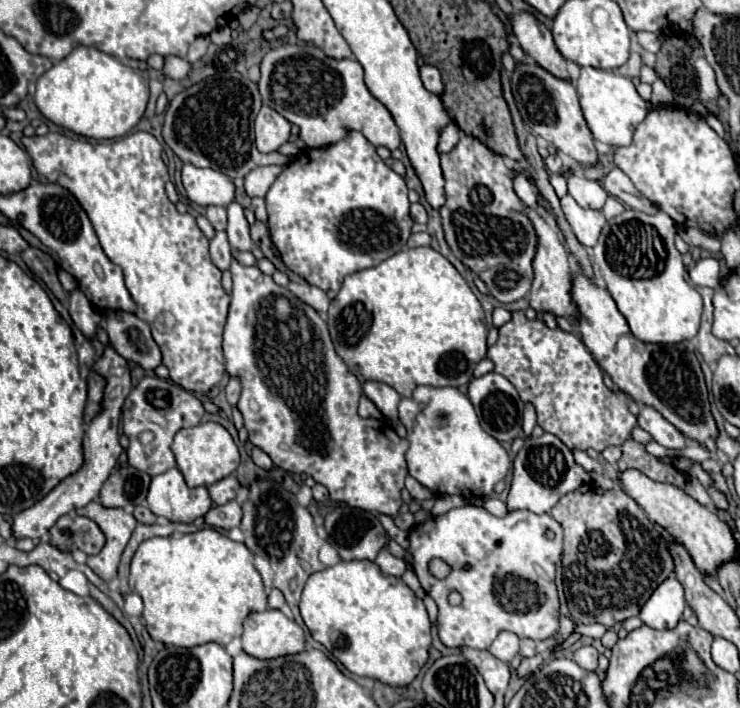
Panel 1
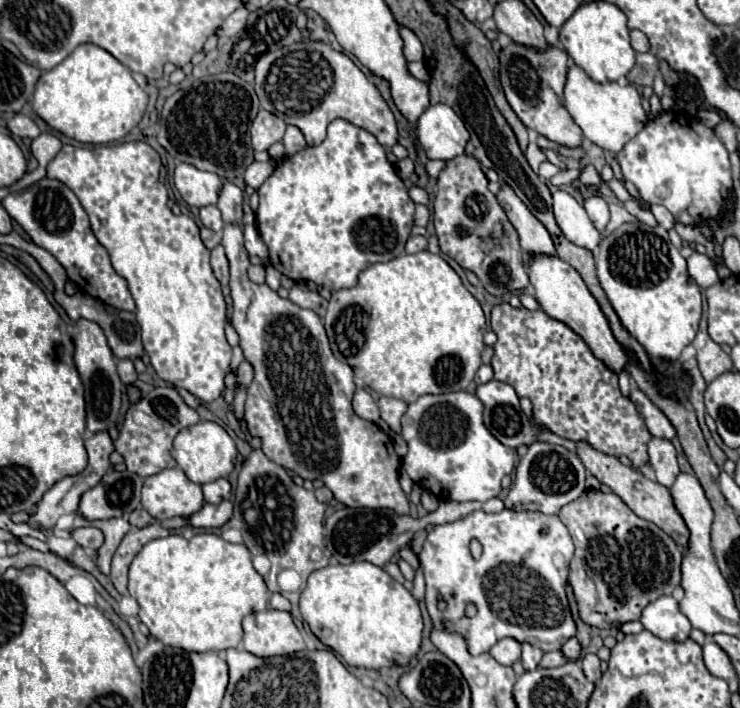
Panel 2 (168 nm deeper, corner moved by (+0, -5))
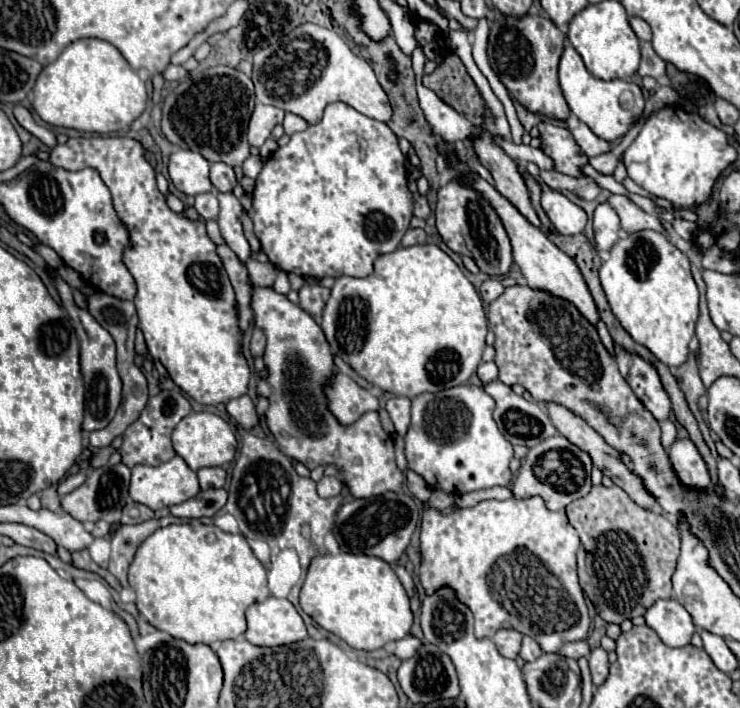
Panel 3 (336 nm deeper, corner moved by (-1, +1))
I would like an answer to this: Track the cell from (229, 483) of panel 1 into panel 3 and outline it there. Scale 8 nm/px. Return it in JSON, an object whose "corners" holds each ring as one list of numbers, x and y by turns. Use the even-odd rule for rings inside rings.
{"corners":[[201,468,197,470,201,490,221,488,225,484,225,470,223,468]]}

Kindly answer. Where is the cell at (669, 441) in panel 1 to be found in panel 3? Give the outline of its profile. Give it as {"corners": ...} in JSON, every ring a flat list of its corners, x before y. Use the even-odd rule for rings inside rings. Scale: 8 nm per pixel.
{"corners":[[615,346,615,360,621,376,627,380,635,396,643,402,643,406,661,422,671,414,671,400,665,388,661,386,657,370,653,370,651,362,645,358,637,358,637,354,629,354,629,350,621,350]]}

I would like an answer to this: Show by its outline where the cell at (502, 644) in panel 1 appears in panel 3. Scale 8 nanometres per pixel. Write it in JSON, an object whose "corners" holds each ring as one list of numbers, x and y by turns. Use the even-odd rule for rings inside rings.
{"corners":[[499,630,493,636,493,642,495,642,501,656,517,658,519,648,521,648,521,638,523,638,523,634,517,632,517,630]]}

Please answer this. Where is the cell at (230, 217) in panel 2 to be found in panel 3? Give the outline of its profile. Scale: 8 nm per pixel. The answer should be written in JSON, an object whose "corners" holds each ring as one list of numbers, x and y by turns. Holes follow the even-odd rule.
{"corners":[[213,162,209,176,211,176,213,186,217,190,221,190,221,192,231,192,235,188,235,184,237,184,233,168,229,164,225,164,225,162]]}

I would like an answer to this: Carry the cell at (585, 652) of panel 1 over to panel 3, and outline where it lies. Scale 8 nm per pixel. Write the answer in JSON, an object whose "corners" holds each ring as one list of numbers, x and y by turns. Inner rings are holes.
{"corners":[[595,648,591,650,589,656,589,668,591,668,591,676,593,676,593,684,601,686,605,682,605,678,609,676,609,662,607,662,607,652,603,648]]}

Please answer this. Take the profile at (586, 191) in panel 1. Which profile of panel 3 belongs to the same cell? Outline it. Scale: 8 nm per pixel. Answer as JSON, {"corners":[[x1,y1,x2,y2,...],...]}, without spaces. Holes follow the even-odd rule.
{"corners":[[599,204,593,216,593,230,595,230,595,242,599,250,611,250,613,244,619,240,619,216,611,210,611,206]]}

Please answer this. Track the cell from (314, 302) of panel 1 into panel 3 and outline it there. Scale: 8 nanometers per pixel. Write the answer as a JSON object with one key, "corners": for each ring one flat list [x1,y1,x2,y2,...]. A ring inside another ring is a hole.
{"corners":[[305,284,301,290,299,290,299,306,309,312,317,322,321,322,321,312,325,308,325,302,329,298,331,290,321,286,321,284]]}

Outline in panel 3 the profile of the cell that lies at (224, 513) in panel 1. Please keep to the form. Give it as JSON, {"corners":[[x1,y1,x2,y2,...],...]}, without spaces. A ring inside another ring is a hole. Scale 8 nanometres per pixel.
{"corners":[[223,488,217,490,201,490,195,498,185,500,177,506,171,506,171,514,179,518,211,518,215,512,219,512,227,502,227,492]]}

